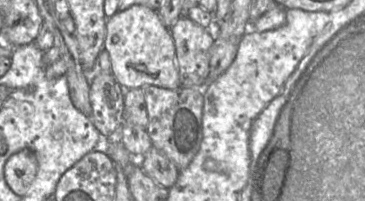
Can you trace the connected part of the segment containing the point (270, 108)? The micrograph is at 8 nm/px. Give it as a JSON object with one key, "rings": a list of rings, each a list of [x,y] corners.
{"rings":[[[304,57],[297,64],[295,70],[286,80],[282,91],[277,95],[257,116],[250,128],[249,151],[251,156],[250,172],[255,170],[258,158],[267,143],[269,142],[279,114],[288,101],[292,92],[292,87],[298,77],[302,74],[308,65],[311,57]]]}

